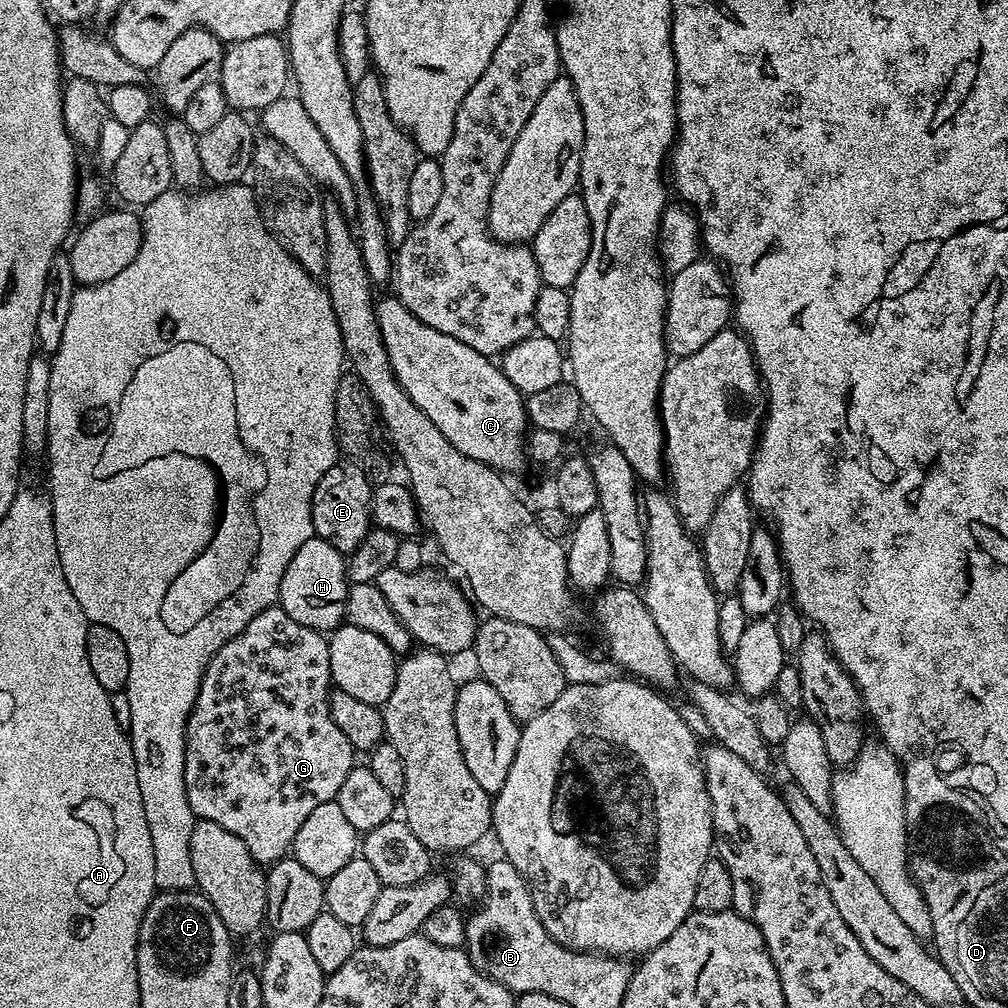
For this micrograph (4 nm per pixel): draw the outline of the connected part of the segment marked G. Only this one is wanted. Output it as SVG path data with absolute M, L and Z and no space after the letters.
M273 606L262 610L254 618L250 618L250 626L242 630L230 642L214 654L210 666L206 666L206 674L200 683L198 698L192 708L188 719L188 737L186 738L186 754L184 755L184 777L186 778L186 798L190 802L190 810L196 815L197 820L209 820L218 822L218 826L226 826L230 834L238 834L242 842L246 842L246 850L256 859L261 866L271 866L289 855L294 834L302 827L302 822L310 818L310 813L322 802L330 802L336 799L342 782L346 782L346 774L354 766L354 749L350 742L346 742L346 734L334 726L334 718L330 714L330 702L328 693L333 691L332 675L330 674L330 650L328 649L329 637L322 632L316 632L310 626L302 626L302 622L294 622L290 614L286 614L283 608Z

